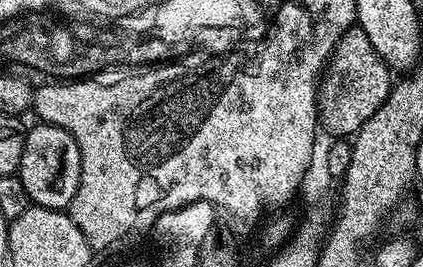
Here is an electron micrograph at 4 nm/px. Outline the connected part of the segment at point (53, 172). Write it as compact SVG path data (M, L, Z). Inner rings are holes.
M35 123L35 126L30 126L27 129L25 151L21 155L21 163L19 164L17 176L21 179L21 183L25 183L25 191L29 191L34 204L46 209L66 210L70 206L81 179L81 151L73 139L73 135L69 135L69 131L65 131L56 125Z

